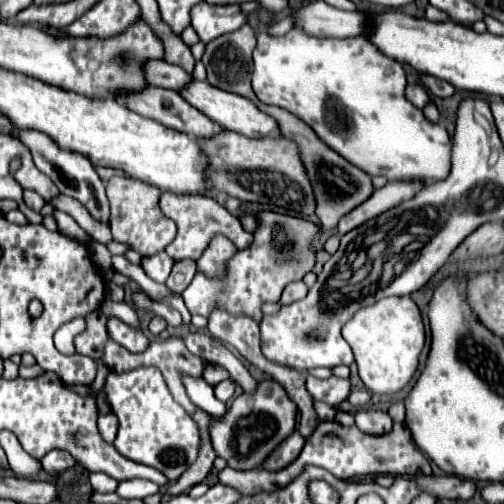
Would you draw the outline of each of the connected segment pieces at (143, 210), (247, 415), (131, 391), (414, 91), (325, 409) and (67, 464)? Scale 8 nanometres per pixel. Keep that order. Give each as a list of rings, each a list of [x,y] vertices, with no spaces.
[[[111,177],[107,181],[107,197],[111,203],[109,225],[113,231],[113,239],[121,243],[129,243],[131,249],[139,252],[143,257],[164,251],[177,233],[175,223],[159,211],[159,205],[157,205],[159,195],[161,191],[157,187],[141,183],[131,177]]]
[[[261,383],[257,393],[237,397],[221,421],[213,421],[211,439],[219,457],[227,459],[233,469],[253,469],[289,435],[295,431],[297,405],[287,397],[285,389],[277,383]]]
[[[153,367],[133,369],[129,373],[107,373],[103,391],[111,405],[111,411],[119,419],[119,431],[115,447],[123,457],[149,465],[165,473],[173,483],[193,461],[197,461],[201,449],[201,435],[197,423],[185,413],[185,409],[171,397],[161,371]]]
[[[419,83],[408,84],[407,89],[405,89],[405,95],[407,95],[407,99],[413,101],[413,105],[419,107],[419,109],[423,109],[425,103],[431,99],[431,97],[429,97],[429,91]]]
[[[313,400],[313,404],[319,419],[333,420],[335,418],[336,409],[334,407],[316,400]]]
[[[53,449],[53,451],[49,451],[49,453],[41,459],[41,465],[43,465],[43,471],[45,471],[47,475],[59,475],[59,473],[75,467],[77,463],[73,461],[73,457],[69,457],[69,453]]]

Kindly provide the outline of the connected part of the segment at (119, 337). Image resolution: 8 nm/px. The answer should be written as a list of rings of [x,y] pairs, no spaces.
[[[109,317],[107,333],[109,333],[111,341],[123,345],[127,351],[143,351],[149,345],[147,337],[141,331],[135,331],[133,327],[125,325],[123,321],[119,321],[115,317]]]

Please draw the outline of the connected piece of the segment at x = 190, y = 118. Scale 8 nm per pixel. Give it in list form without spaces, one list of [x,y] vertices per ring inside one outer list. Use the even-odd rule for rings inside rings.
[[[145,87],[143,91],[139,93],[127,93],[125,95],[125,105],[143,115],[143,117],[149,117],[157,123],[163,123],[165,127],[171,127],[175,131],[181,131],[181,133],[187,133],[189,137],[195,137],[195,139],[209,139],[209,137],[215,137],[217,133],[221,131],[227,131],[223,125],[217,125],[215,121],[211,121],[209,117],[201,115],[201,111],[197,111],[193,105],[185,103],[183,97],[175,91],[169,91],[169,89],[159,89],[159,87]]]

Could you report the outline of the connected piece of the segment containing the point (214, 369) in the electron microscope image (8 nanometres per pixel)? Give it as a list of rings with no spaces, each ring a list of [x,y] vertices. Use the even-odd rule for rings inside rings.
[[[209,363],[209,365],[205,367],[205,371],[203,371],[203,379],[205,379],[209,385],[217,385],[219,381],[223,381],[223,379],[227,379],[227,377],[229,377],[229,373],[227,373],[223,367],[213,365],[213,363]]]

